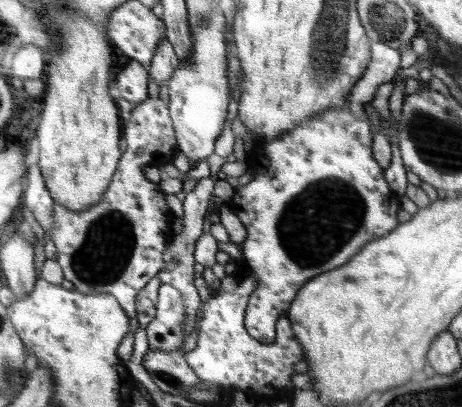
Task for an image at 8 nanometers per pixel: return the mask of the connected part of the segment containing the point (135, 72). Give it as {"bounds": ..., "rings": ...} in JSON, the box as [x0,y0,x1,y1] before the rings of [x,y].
{"bounds":[117,59,148,109],"rings":[[[130,59],[117,75],[117,88],[121,96],[131,104],[132,109],[148,97],[148,77],[146,67],[135,59]]]}

